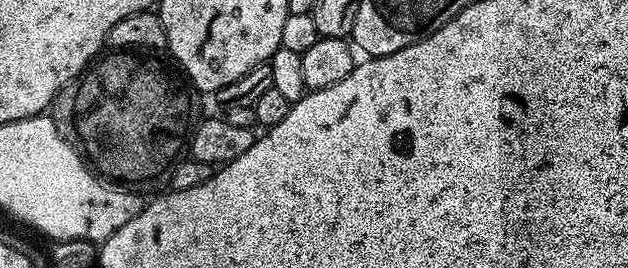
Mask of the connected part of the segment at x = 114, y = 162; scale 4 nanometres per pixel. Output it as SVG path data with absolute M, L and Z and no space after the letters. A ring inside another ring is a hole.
M109 52L103 53L101 57L90 63L78 77L73 78L63 90L61 90L52 103L52 117L56 128L60 132L60 136L64 136L64 140L68 140L68 144L77 154L82 155L83 159L103 179L113 180L118 184L125 184L130 188L142 188L138 186L147 186L153 192L161 191L163 188L169 187L172 180L172 172L187 157L190 149L190 136L194 132L196 125L196 117L194 118L194 97L195 91L192 89L189 81L173 65L165 66L161 62L161 57L151 56L146 52Z

